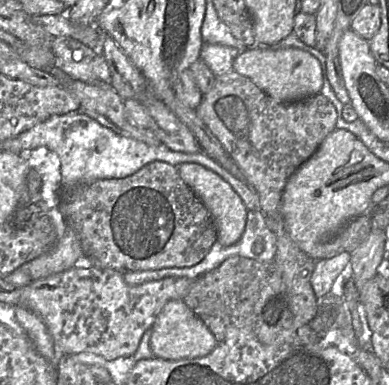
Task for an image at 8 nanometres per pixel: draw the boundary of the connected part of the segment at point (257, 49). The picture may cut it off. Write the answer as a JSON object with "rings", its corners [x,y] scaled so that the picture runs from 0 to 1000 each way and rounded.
{"rings":[[[674,117],[638,122],[602,153],[599,182],[645,205],[715,265],[758,265],[820,244],[830,221],[817,156],[794,135],[766,125],[697,125]]]}

